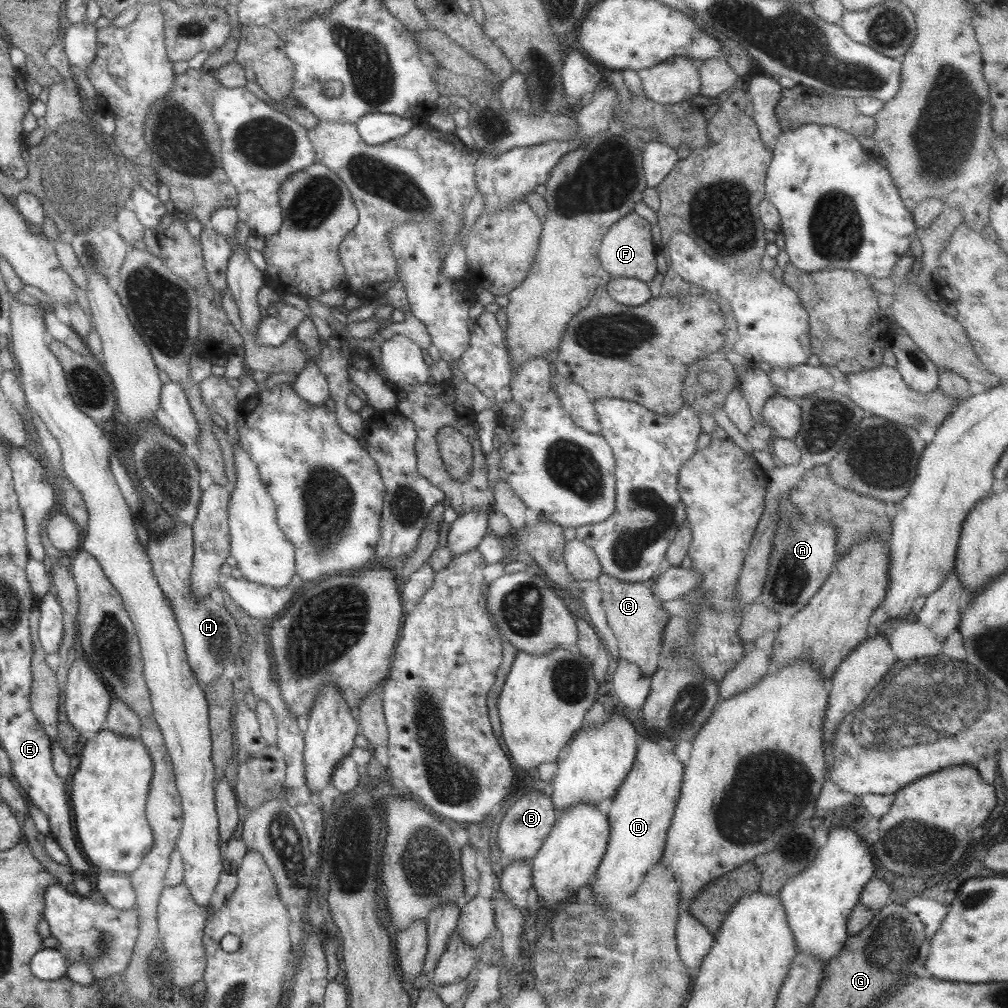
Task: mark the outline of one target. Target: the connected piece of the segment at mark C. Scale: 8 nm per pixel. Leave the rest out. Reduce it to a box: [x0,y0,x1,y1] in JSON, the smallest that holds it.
[595,572,670,676]

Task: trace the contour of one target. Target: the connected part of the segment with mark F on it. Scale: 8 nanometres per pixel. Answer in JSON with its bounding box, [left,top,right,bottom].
[598,211,658,283]

